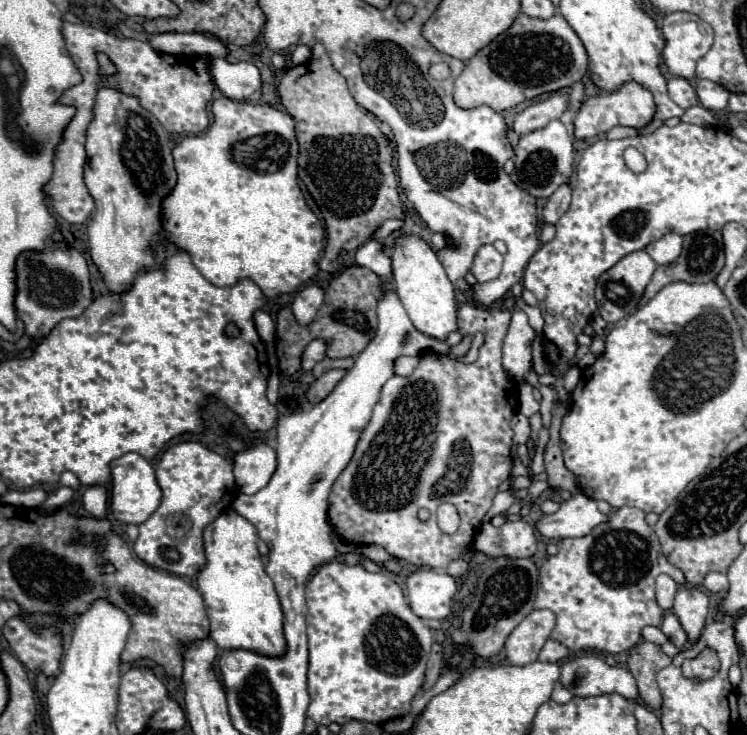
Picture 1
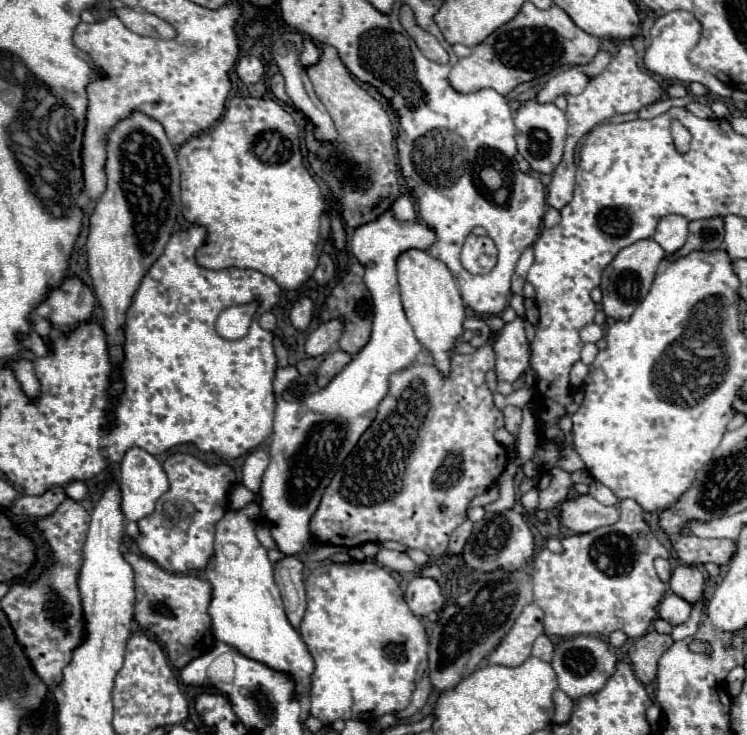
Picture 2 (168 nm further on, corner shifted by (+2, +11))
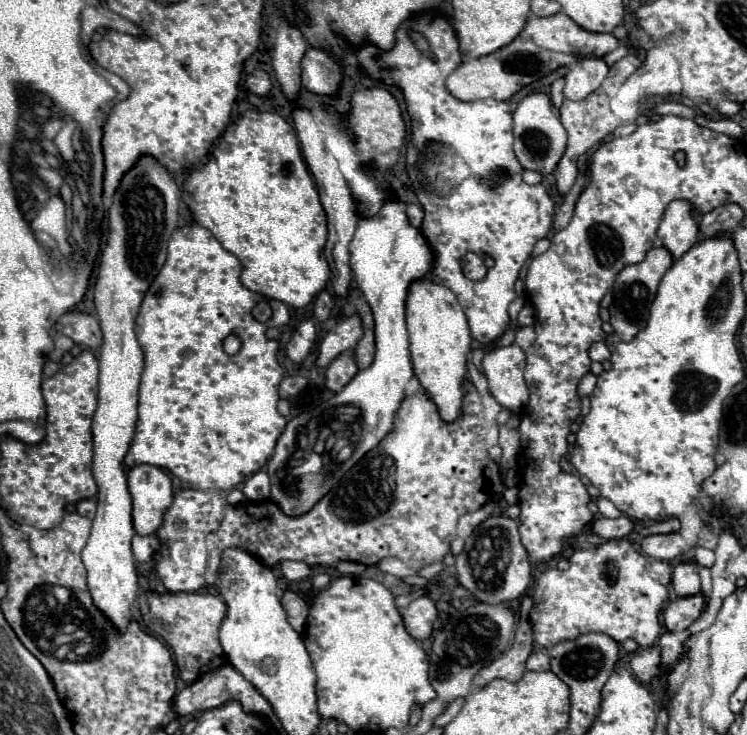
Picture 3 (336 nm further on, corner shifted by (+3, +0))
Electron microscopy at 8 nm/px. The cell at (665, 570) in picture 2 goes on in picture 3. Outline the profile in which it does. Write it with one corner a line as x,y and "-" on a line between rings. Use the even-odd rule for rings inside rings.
653,561
651,567
649,567
649,575
659,583
669,585
669,581
671,581
671,565
667,561

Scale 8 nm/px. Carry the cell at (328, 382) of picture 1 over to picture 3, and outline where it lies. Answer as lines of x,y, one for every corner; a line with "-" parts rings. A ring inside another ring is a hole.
345,353
339,355
337,359
333,359
333,363
329,363
329,367
325,369
325,385
329,391
341,391
351,379
353,375
359,371
353,355

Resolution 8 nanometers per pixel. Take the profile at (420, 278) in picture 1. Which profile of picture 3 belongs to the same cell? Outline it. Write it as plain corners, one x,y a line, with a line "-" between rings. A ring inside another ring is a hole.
417,279
409,285
407,295
407,331
411,341
411,361
423,389
437,403
441,419
453,421
459,417
463,399
463,381
467,379
467,353
471,349
471,331
457,297
449,287
429,279

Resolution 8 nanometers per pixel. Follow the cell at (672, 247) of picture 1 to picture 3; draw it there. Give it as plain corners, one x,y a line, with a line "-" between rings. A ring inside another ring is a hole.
671,201
657,229
659,245
667,247
675,259
685,255
685,251
689,251
699,241
697,221
691,211
693,205
689,201

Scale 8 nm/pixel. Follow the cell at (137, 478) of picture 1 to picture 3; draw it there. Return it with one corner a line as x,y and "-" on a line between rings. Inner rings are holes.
135,465
127,473
127,485
133,499
135,533
155,533
163,521
163,511
173,501
171,479
163,469
155,465

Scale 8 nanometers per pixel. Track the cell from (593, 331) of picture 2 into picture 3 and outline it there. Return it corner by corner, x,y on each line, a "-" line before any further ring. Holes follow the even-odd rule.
597,341
597,343
593,343
591,345
591,349
589,349
589,357
591,357
591,361
605,361
605,359
609,359
609,349
607,349
607,345
603,343
603,341

